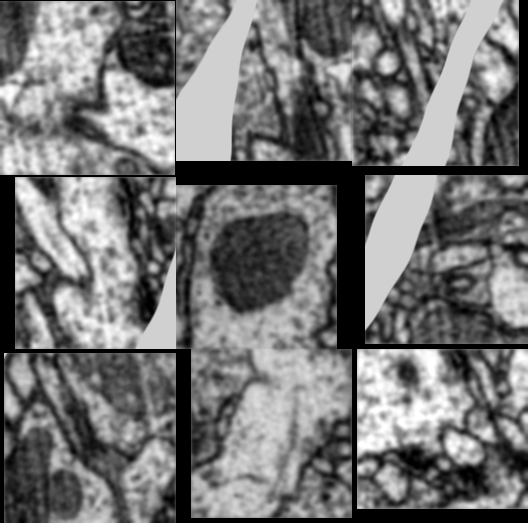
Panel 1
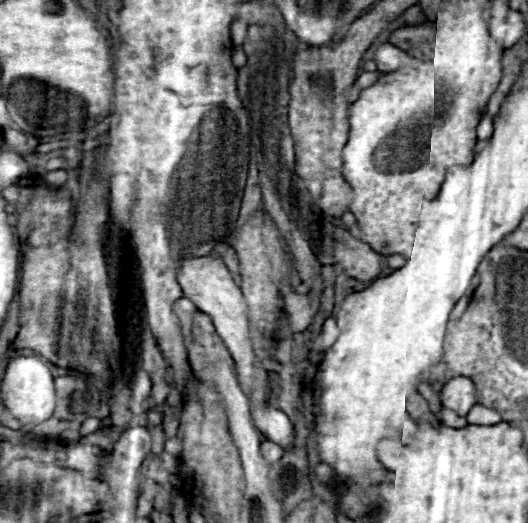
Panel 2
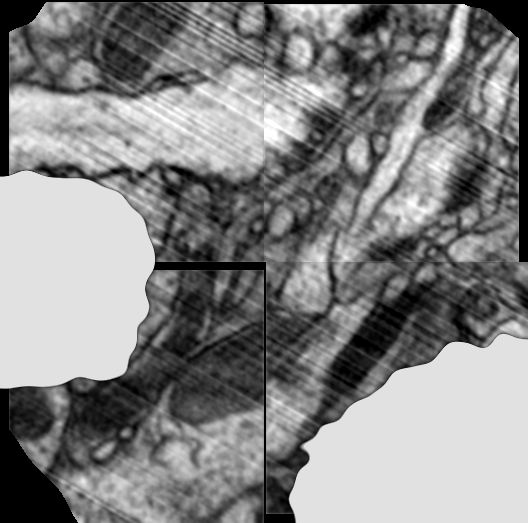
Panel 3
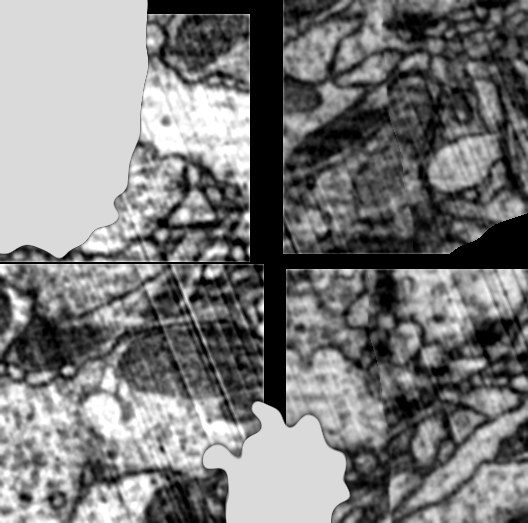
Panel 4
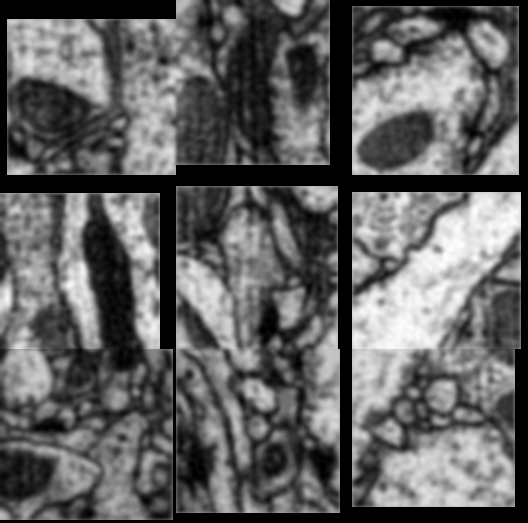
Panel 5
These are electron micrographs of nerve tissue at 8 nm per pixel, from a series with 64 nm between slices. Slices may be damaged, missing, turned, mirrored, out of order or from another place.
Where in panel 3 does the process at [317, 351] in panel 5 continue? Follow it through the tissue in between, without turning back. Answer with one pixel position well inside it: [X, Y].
[234, 125]

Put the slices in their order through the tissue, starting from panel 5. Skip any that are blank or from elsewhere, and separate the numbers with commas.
5, 2, 3, 4, 1

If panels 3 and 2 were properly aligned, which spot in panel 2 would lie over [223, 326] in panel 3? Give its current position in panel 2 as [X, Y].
[254, 202]

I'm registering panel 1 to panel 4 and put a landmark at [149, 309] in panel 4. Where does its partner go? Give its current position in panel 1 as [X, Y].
[278, 20]

